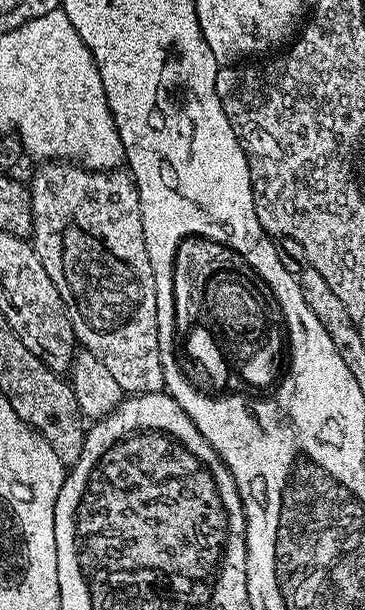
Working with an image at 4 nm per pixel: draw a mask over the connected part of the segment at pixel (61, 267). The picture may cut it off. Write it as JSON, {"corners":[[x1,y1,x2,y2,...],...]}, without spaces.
{"corners":[[58,159,40,164,40,169,29,180,31,190,31,231,29,240,35,247,35,253,41,259,41,267,45,267,45,275,53,279,53,287,61,295,63,305,71,320,71,326,75,332,75,340,86,352,92,353,105,368,112,373,113,379,123,388,124,394,157,393,163,389,163,368,161,367,161,355,157,343,157,297,156,280,153,277,153,267,149,263,149,251,145,251,145,231,141,223,141,203,139,192,135,186,135,178,130,172,122,168,96,171,85,169,78,163,68,163]]}

